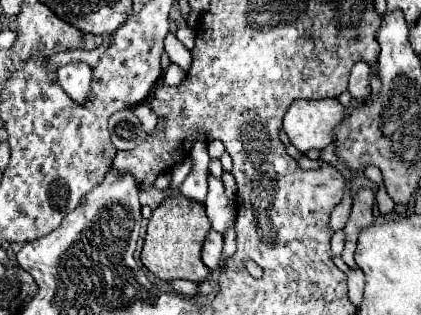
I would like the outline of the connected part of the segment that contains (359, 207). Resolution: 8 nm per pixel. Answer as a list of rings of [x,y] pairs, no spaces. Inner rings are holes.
[[[362,187],[354,193],[354,201],[352,201],[352,209],[350,209],[350,219],[344,227],[344,251],[342,251],[342,259],[348,267],[356,267],[354,263],[354,249],[356,249],[356,239],[360,229],[368,227],[374,219],[374,205],[376,205],[376,189],[370,187]]]

